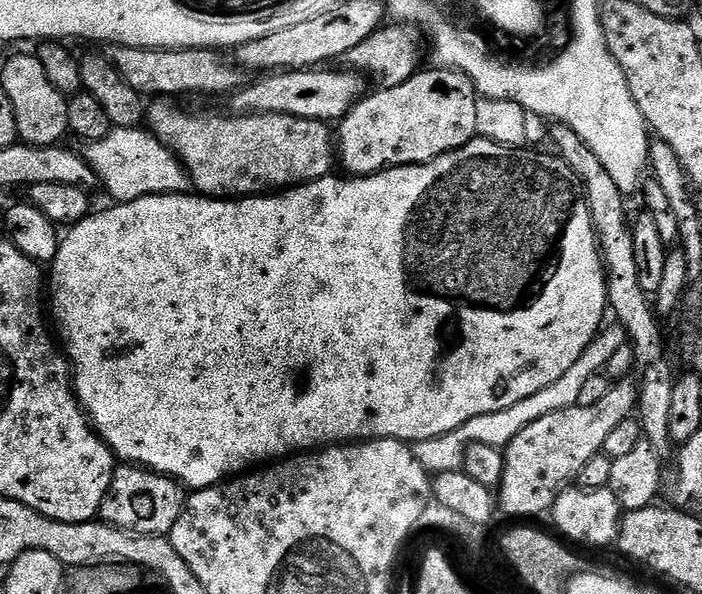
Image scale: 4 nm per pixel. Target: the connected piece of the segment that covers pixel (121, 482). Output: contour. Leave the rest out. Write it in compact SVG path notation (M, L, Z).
M120 466L100 507L99 519L123 532L135 532L138 536L168 536L182 514L185 499L185 489L177 481L147 468Z

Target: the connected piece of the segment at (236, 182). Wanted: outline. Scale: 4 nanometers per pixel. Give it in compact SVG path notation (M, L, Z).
M160 98L155 101L156 104L147 109L146 112L146 128L152 135L158 138L158 142L162 142L162 146L166 146L178 157L185 170L188 171L188 179L191 187L195 189L201 196L215 198L218 200L227 200L229 198L243 198L245 196L259 196L261 194L272 194L277 190L287 190L295 188L298 184L309 184L315 180L320 180L324 176L329 175L337 167L338 164L338 148L334 143L334 132L332 132L327 123L322 120L311 120L310 118L294 118L290 114L254 114L253 116L237 116L235 114L227 114L228 116L199 116L196 112L187 112L184 108L179 108L179 103L173 102L168 98Z

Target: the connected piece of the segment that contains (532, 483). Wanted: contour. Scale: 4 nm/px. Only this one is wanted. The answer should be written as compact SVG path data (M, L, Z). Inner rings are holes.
M631 379L613 383L601 401L594 406L555 410L542 420L530 422L528 426L503 449L504 477L498 485L498 508L508 516L540 516L551 513L554 502L565 488L579 477L583 468L595 456L601 455L606 438L622 422L633 419L638 408L638 388Z

